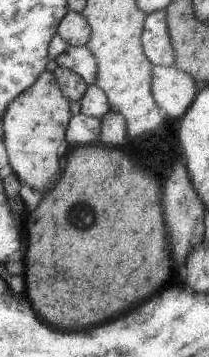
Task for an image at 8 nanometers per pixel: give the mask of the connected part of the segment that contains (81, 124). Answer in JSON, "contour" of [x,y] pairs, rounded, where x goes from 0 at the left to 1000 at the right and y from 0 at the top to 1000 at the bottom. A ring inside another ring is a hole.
{"contour":[[[383,317],[349,322],[316,359],[297,420],[378,406],[431,406],[478,392],[478,333]]]}

